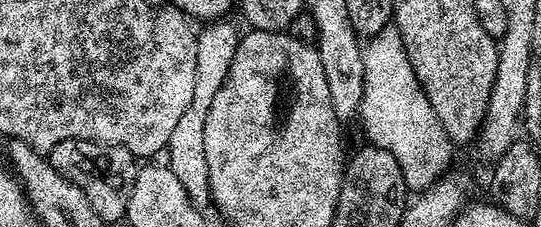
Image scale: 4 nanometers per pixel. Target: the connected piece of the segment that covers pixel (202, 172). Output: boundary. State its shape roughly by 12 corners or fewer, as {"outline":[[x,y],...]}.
{"outline":[[229,20],[197,34],[195,89],[167,147],[198,208],[211,202],[203,128],[239,37]]}

